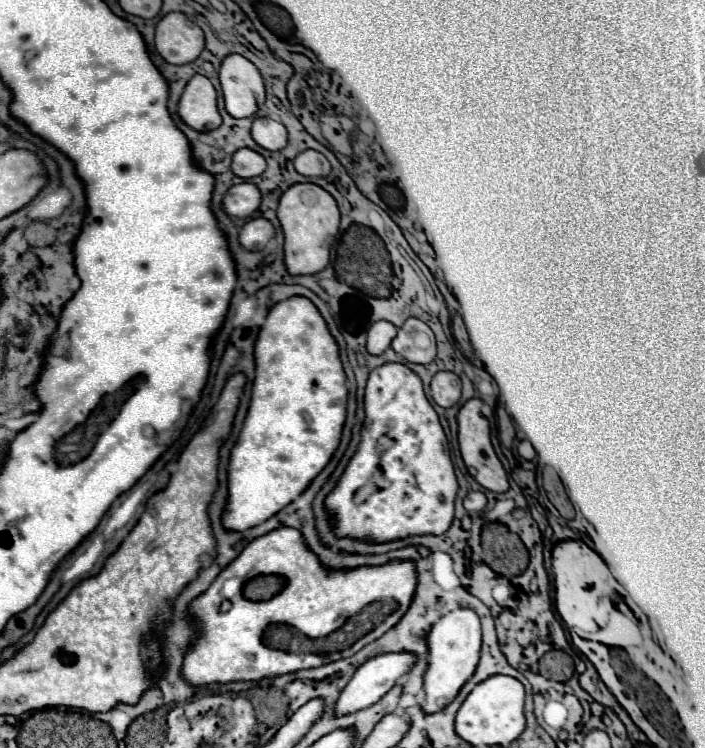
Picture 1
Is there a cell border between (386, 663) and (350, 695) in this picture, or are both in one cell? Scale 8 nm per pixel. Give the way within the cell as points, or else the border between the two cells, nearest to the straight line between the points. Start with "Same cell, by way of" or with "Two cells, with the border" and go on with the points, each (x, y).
Same cell, by way of (370, 679)

